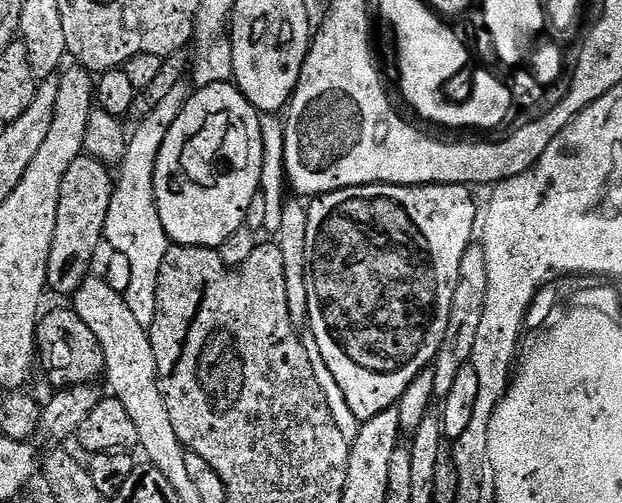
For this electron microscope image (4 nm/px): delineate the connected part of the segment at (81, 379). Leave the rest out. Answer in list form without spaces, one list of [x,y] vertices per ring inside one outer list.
[[[75,307],[52,308],[43,313],[36,322],[36,350],[38,368],[48,375],[53,389],[59,390],[65,385],[83,384],[92,382],[97,375],[103,373],[105,355],[102,346],[94,338],[94,330],[78,318]]]

